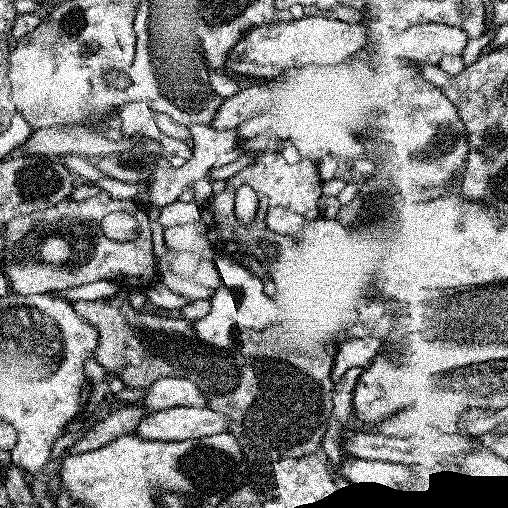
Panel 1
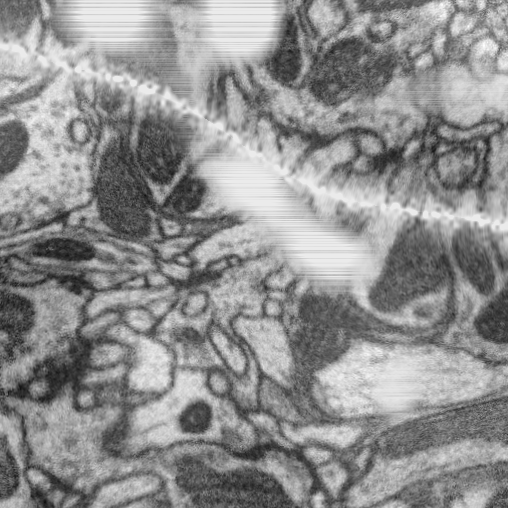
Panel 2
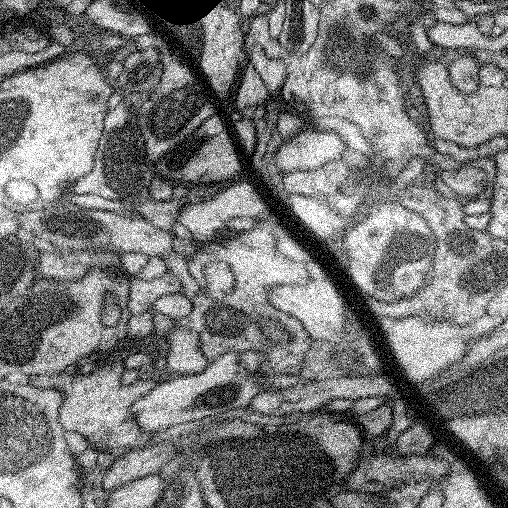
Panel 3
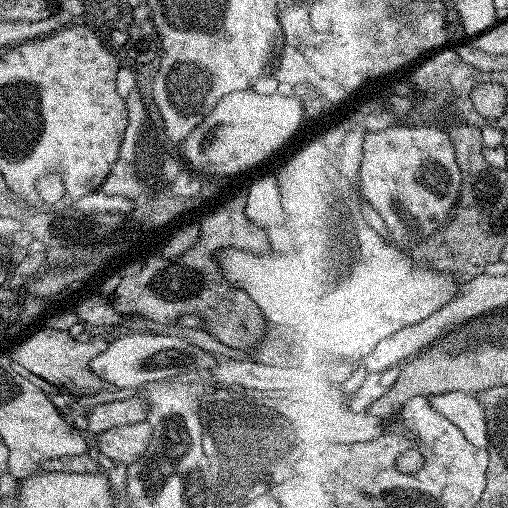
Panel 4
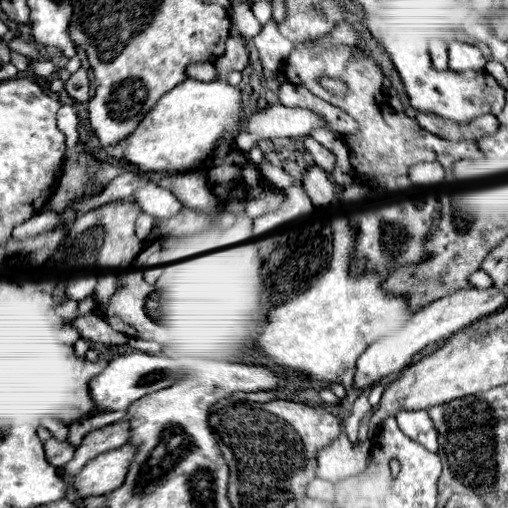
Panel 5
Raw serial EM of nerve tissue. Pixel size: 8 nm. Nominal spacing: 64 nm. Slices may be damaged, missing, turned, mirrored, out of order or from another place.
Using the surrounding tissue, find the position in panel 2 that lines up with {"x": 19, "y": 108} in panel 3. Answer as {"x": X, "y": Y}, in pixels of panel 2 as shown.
{"x": 13, "y": 139}

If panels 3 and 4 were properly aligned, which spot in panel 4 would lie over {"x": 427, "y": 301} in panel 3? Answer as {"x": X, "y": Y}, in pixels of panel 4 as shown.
{"x": 444, "y": 239}

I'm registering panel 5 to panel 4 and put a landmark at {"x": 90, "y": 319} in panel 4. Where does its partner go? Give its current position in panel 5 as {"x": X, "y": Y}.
{"x": 97, "y": 334}

